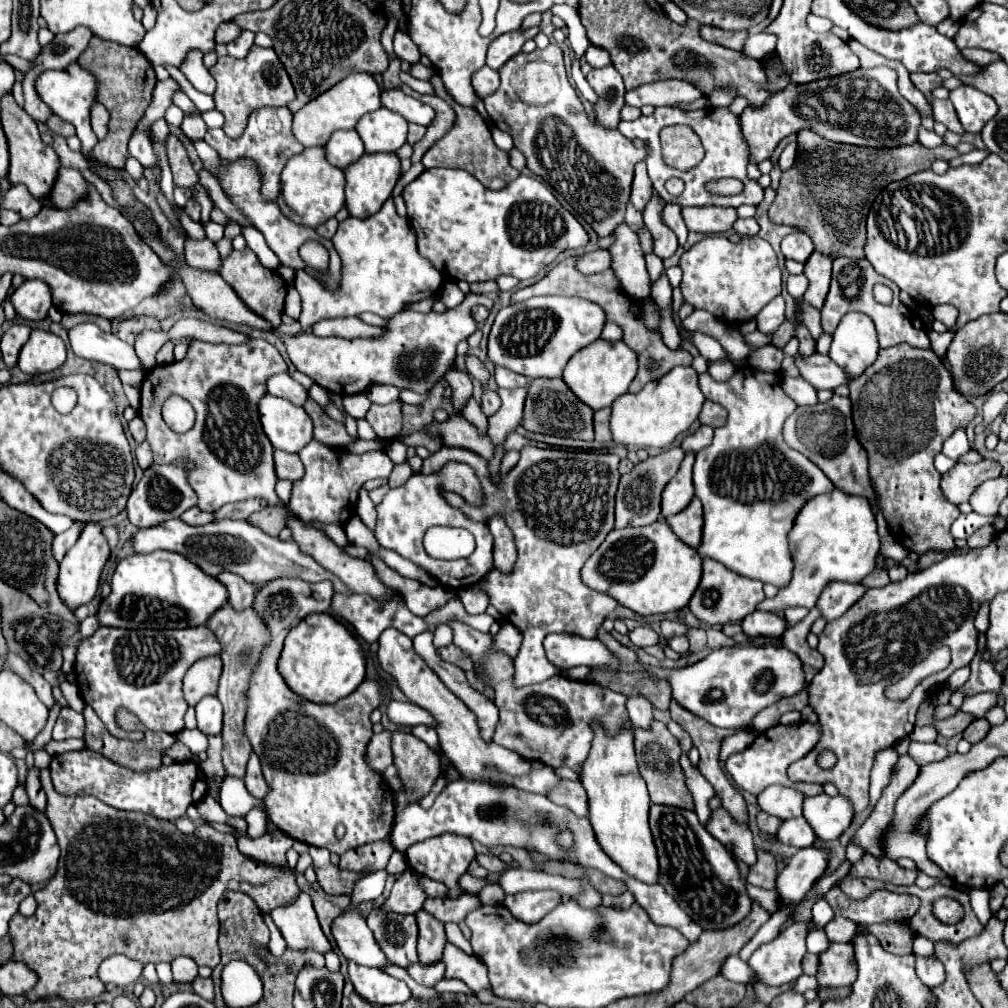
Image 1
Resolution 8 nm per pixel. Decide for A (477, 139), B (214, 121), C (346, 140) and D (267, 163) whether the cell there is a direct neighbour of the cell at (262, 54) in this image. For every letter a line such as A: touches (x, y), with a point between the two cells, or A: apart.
A: apart
B: touches (222, 115)
C: apart
D: touches (247, 121)

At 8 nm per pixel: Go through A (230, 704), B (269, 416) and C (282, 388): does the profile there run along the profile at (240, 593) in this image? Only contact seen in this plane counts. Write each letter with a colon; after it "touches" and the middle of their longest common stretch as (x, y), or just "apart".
A: touches (239, 608)
B: apart
C: apart

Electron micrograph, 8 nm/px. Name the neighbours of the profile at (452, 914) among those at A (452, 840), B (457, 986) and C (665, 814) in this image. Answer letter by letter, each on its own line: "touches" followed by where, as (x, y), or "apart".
A: touches (457, 897)
B: apart
C: apart

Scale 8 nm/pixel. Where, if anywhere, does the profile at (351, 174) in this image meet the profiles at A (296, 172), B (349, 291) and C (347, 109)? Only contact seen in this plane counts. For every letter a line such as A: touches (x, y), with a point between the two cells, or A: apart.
A: touches (344, 187)
B: touches (373, 213)
C: apart

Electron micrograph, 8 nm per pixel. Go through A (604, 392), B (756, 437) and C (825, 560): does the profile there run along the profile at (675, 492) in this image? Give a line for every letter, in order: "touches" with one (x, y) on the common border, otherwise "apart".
A: apart
B: touches (691, 475)
C: apart

